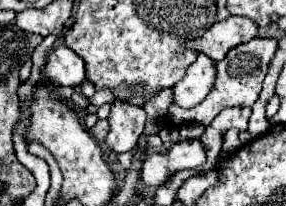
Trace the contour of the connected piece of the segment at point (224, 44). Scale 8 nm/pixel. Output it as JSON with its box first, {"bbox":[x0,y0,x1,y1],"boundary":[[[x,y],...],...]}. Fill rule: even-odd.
{"bbox":[187,16,259,62],"boundary":[[[229,16],[227,20],[215,22],[201,38],[189,40],[187,46],[219,62],[231,48],[255,38],[257,34],[259,34],[259,26],[251,18]]]}

